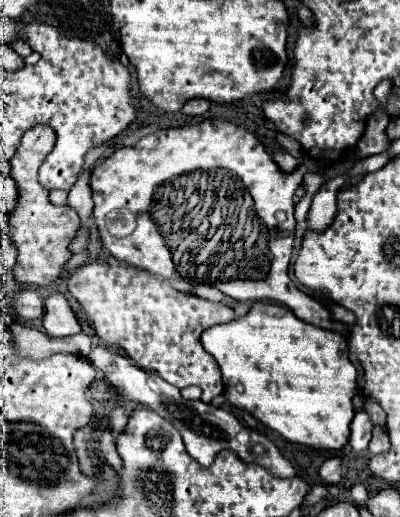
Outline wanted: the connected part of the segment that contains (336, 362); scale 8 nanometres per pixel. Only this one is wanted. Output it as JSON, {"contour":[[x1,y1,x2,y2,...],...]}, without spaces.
{"contour":[[256,302,250,312,238,320,232,320,228,324,220,324,220,326,212,326,208,330,204,330,202,334,202,346,206,348,206,352,210,352,220,370,222,370,222,380,224,380,224,396,228,398,230,404,234,404,236,408,248,410,256,420,260,420,262,424,266,424,268,428,272,428,274,432,278,432,282,438,286,438,288,442,294,444,304,444,304,446,312,446,312,448,326,448,326,450,342,450,348,444,348,436,350,436,350,422,354,418,354,408,352,408,352,398,356,394,356,368,352,366,350,358,348,358,348,342,344,336,330,332,330,330,322,330,316,328,312,324,302,322,300,318,296,318,292,314,290,308,286,306,276,306,272,302]]}

